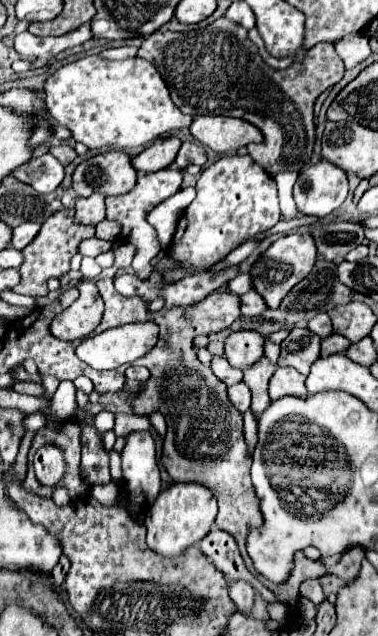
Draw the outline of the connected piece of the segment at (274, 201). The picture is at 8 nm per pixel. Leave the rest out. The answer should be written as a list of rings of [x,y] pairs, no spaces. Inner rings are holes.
[[[250,155],[222,157],[202,171],[196,183],[196,199],[188,205],[188,209],[178,221],[172,245],[166,251],[166,257],[172,259],[174,267],[168,271],[152,271],[148,279],[138,279],[134,273],[126,273],[114,277],[114,287],[126,297],[144,297],[146,301],[162,297],[166,309],[194,307],[216,289],[228,285],[240,273],[240,265],[230,265],[220,271],[214,271],[214,265],[222,263],[226,255],[240,247],[244,241],[272,229],[278,221],[280,207],[276,181],[264,171],[260,171],[260,167],[250,159]],[[176,271],[188,273],[188,277],[166,285],[166,275]]]

